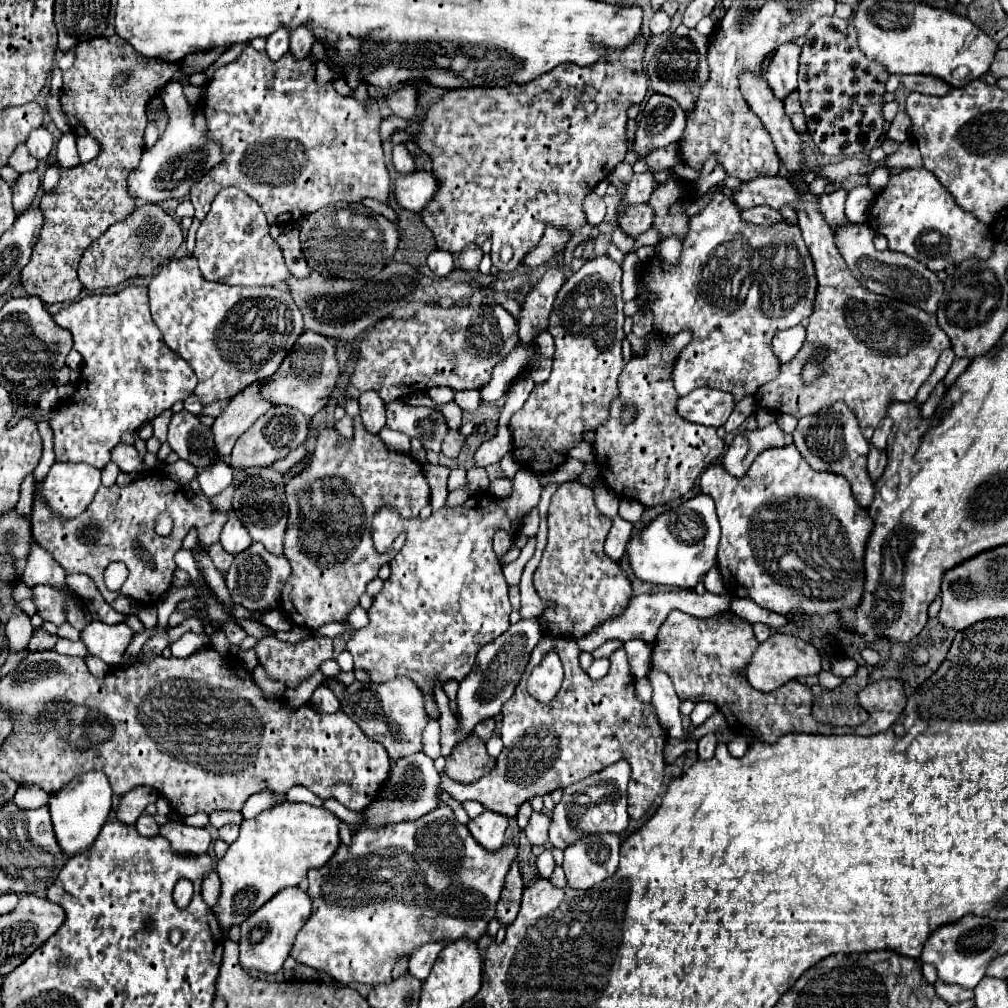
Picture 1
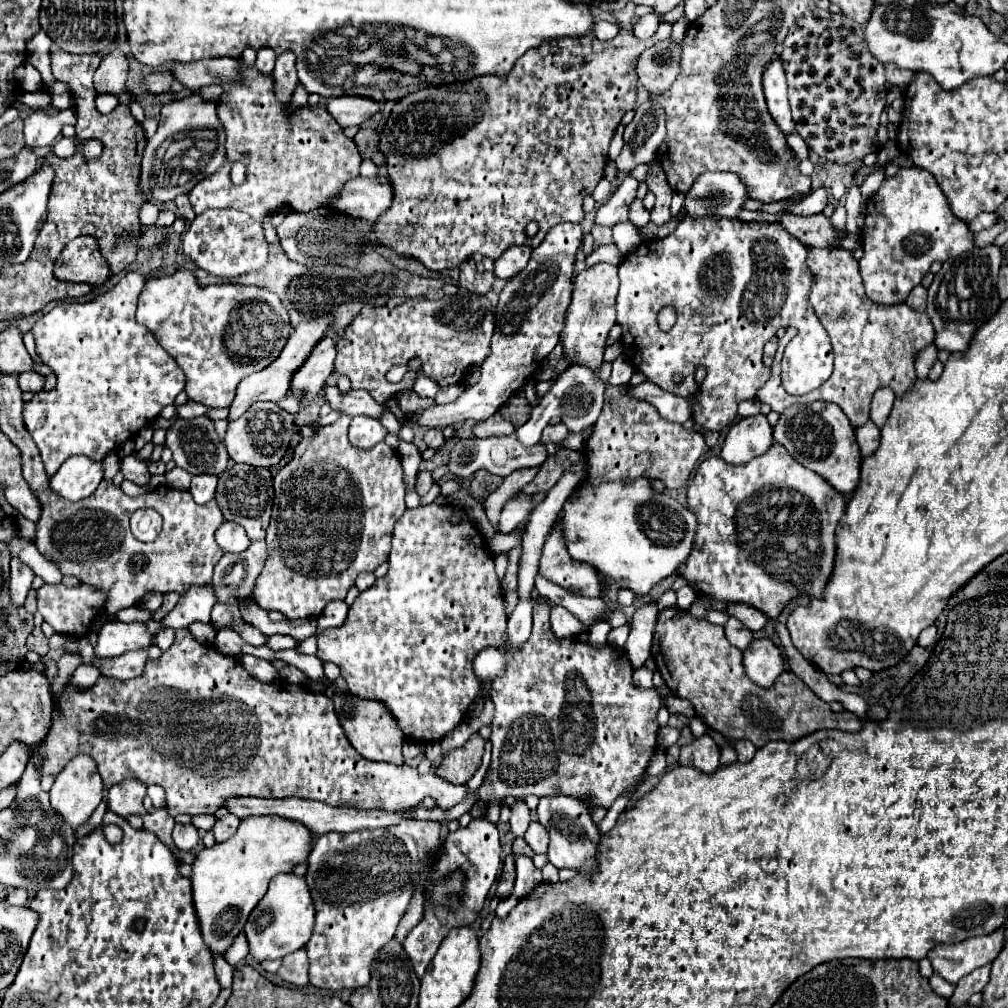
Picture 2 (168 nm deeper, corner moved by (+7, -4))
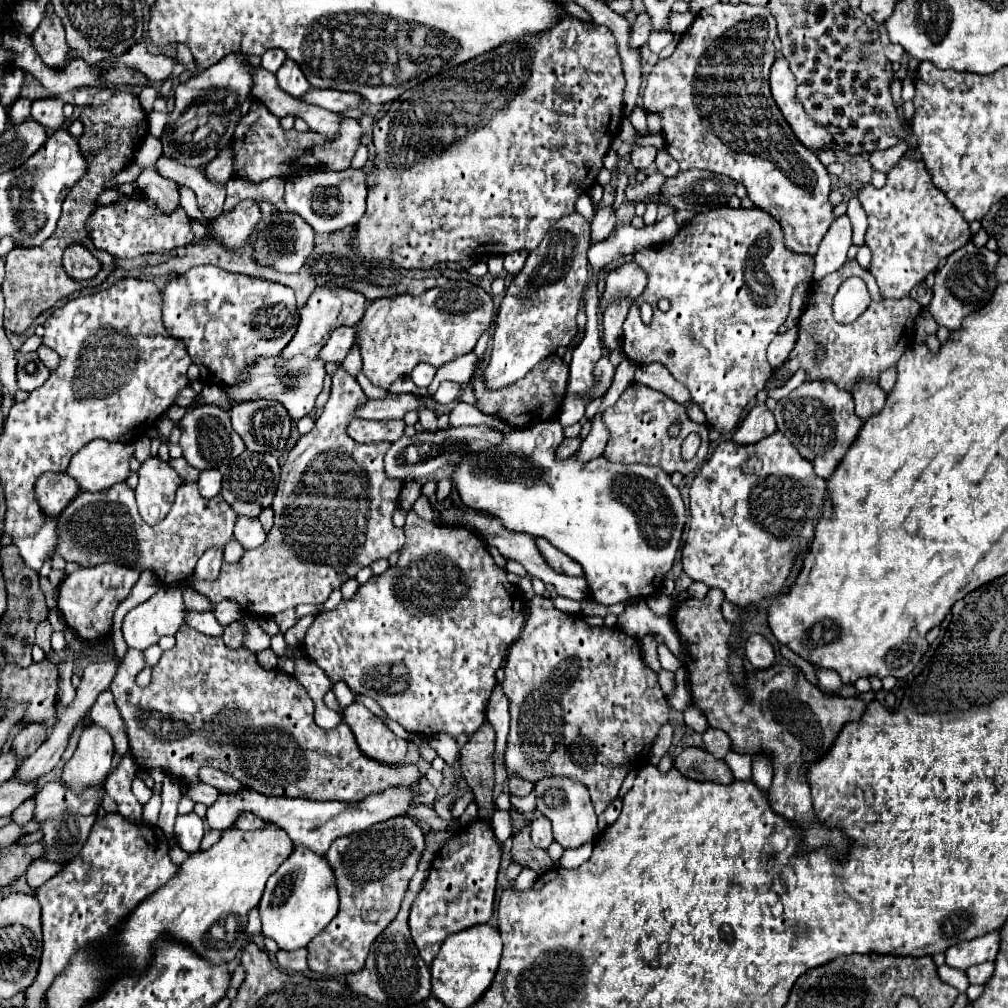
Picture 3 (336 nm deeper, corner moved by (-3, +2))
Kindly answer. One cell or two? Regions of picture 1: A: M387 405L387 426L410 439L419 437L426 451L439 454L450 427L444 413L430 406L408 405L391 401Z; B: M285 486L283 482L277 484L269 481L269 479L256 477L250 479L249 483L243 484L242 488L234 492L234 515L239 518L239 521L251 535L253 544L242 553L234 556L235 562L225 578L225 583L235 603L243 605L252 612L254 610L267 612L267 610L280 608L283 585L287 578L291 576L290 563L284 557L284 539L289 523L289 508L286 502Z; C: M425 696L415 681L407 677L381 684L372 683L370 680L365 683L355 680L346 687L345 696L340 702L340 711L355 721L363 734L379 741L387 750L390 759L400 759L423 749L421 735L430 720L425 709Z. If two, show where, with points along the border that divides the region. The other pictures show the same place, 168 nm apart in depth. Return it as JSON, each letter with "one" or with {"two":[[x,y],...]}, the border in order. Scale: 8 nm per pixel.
{"A":"one","B":{"two":[[253,542],[258,541],[274,554],[283,556]]},"C":"one"}

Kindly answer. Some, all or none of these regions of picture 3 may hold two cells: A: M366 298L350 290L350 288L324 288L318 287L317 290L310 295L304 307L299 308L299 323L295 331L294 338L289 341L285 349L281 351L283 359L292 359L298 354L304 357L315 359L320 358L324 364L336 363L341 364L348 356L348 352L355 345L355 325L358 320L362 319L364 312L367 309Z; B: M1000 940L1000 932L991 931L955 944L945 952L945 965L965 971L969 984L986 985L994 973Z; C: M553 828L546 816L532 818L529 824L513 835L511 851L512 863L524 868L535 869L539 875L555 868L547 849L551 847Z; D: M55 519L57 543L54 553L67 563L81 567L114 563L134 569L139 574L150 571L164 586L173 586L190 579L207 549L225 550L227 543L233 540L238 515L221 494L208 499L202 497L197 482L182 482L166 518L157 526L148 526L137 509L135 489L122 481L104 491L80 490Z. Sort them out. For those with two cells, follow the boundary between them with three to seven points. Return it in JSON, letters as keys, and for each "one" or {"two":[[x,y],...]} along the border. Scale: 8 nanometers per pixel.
{"A":{"two":[[354,326],[338,326],[319,350],[318,357]]},"B":{"two":[[994,962],[988,960],[974,964],[965,972]]},"C":{"two":[[528,825],[530,839],[539,848],[546,850]]},"D":"one"}

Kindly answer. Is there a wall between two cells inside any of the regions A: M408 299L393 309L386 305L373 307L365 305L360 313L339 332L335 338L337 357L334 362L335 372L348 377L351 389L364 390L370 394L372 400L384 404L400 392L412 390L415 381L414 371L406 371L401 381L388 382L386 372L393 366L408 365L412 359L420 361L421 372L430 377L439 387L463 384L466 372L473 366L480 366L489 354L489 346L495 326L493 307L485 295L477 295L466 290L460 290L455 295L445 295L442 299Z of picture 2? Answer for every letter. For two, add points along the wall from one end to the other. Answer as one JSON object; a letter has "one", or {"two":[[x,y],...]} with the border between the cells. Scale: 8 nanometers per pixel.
{"A":"one"}

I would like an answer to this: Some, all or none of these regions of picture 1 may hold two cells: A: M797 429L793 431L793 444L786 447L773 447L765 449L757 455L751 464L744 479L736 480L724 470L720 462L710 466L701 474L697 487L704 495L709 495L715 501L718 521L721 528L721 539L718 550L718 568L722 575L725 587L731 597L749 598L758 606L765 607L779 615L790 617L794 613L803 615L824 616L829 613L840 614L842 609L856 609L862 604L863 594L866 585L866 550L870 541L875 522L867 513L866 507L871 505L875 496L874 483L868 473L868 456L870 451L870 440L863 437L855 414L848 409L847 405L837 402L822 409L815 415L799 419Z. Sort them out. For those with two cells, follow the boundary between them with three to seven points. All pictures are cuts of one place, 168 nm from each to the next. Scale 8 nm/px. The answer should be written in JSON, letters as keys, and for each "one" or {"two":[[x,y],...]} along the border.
{"A":{"two":[[794,443],[802,458],[815,470],[841,475],[847,481],[853,498],[865,508]]}}

